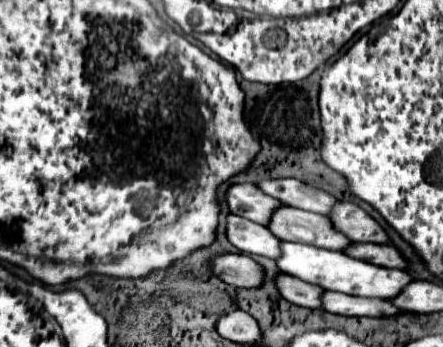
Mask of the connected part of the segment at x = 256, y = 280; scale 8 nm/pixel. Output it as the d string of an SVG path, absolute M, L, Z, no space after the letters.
M223 254L213 258L213 272L235 288L259 288L265 278L265 270L251 256Z

